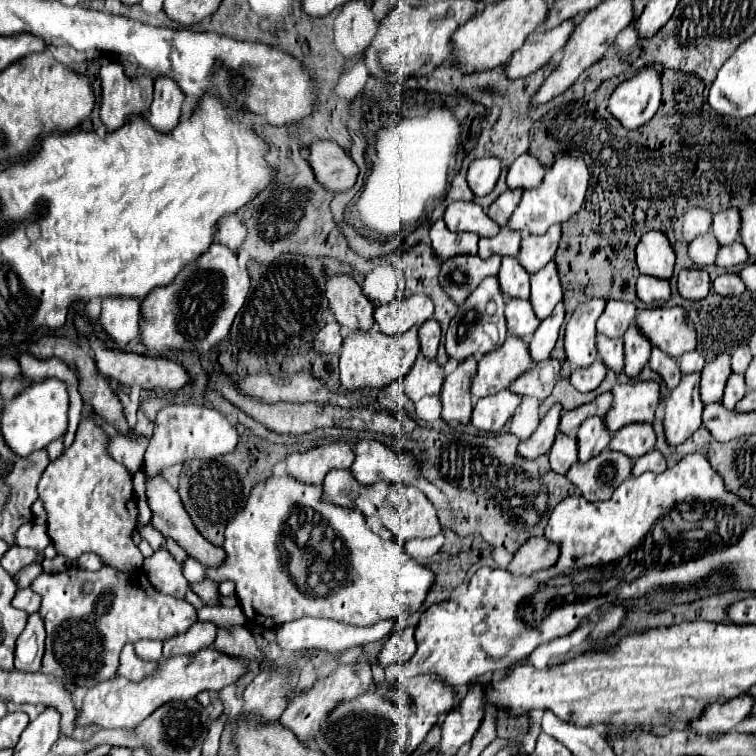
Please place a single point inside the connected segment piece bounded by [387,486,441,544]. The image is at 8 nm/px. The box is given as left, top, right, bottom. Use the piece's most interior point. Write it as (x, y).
(418, 516)

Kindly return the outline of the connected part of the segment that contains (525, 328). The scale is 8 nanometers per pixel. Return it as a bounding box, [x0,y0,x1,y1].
[505,298,541,340]

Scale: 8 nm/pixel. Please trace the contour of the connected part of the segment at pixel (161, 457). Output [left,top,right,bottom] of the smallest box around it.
[145,404,239,478]

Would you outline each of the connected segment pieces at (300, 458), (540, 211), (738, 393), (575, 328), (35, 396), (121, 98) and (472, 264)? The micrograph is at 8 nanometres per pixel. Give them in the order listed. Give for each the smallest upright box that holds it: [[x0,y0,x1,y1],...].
[[285,442,355,484],[509,156,589,234],[723,374,747,408],[565,298,607,368],[1,378,69,456],[101,62,153,130],[439,254,501,304]]

